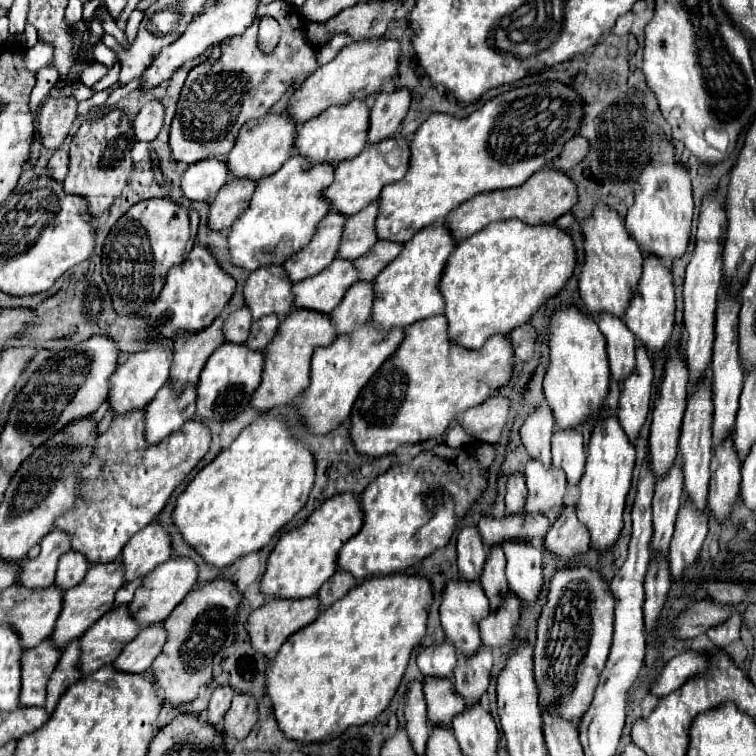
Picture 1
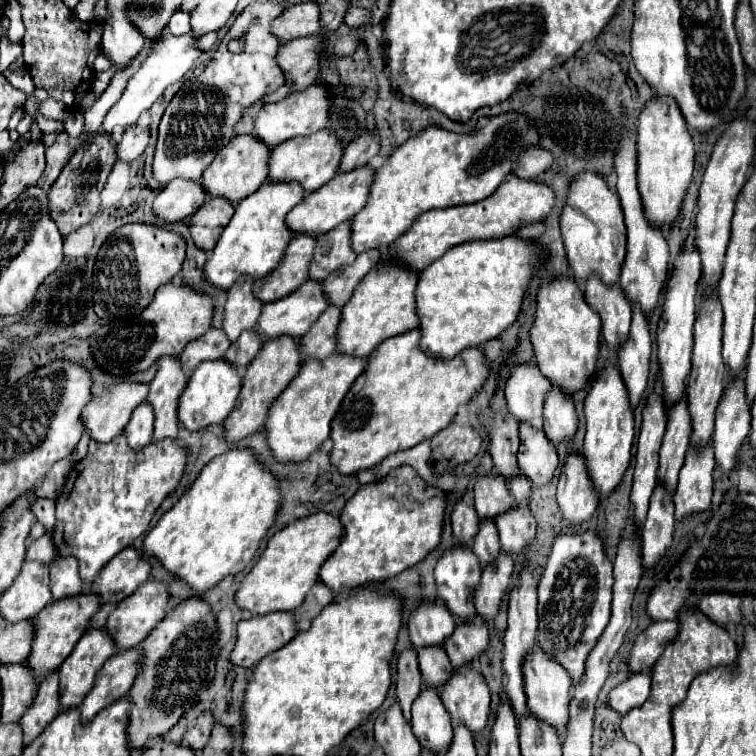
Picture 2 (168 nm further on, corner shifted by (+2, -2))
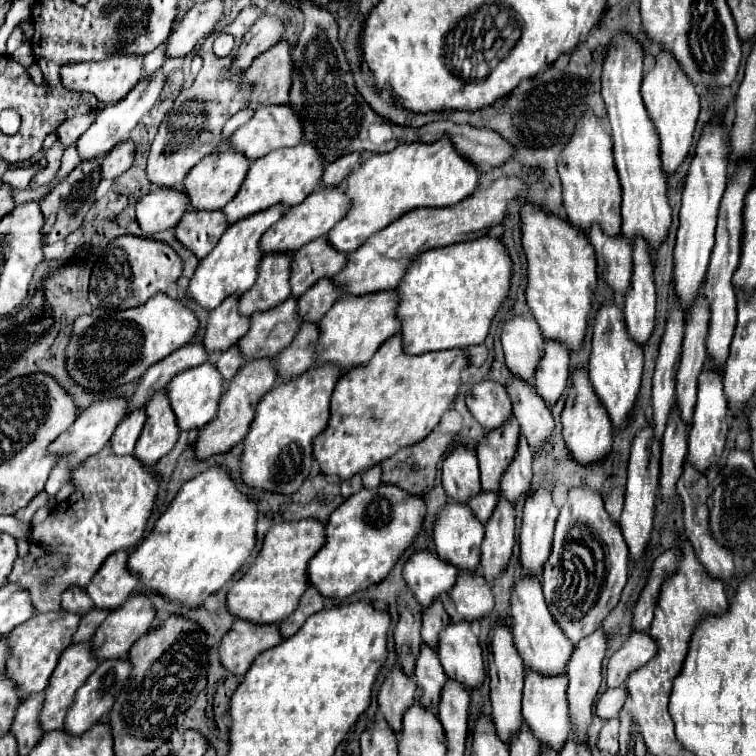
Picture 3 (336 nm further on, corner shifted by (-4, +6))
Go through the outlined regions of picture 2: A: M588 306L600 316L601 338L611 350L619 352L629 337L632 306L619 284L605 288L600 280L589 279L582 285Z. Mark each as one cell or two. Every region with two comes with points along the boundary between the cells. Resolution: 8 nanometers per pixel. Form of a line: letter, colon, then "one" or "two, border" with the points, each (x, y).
A: one

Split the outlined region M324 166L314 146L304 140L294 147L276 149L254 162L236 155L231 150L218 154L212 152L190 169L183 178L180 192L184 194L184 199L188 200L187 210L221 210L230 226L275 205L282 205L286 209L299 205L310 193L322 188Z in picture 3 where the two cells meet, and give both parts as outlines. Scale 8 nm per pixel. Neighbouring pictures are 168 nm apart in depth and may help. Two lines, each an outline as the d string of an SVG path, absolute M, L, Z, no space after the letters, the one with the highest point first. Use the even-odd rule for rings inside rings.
M304 140L294 147L276 149L261 160L250 162L246 179L242 181L234 199L221 209L221 213L226 216L230 226L254 213L273 208L275 205L282 205L286 209L299 205L310 193L322 188L324 166L314 146L307 144Z
M223 151L218 154L212 152L204 156L183 178L180 192L184 194L184 199L188 200L187 210L193 212L214 212L221 210L238 193L242 181L246 179L250 160L244 159L235 152Z

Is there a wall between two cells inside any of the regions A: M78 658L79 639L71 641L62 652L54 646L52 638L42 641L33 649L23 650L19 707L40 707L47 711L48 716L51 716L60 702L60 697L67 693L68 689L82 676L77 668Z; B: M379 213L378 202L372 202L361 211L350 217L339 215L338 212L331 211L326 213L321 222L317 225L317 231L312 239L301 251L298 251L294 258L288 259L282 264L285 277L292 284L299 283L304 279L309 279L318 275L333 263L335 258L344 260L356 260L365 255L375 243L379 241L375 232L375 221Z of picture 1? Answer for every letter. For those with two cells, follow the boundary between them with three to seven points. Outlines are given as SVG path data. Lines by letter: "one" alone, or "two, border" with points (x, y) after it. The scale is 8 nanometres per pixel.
A: two, border (62, 652), (47, 680), (43, 708)
B: two, border (346, 217), (340, 237), (335, 257)

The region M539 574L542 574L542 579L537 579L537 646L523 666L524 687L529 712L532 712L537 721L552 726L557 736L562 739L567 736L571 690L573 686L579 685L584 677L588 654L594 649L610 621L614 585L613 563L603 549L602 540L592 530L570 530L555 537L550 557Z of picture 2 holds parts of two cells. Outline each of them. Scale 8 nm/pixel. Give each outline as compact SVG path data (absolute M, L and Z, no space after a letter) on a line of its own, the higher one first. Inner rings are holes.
M570 530L555 537L550 557L539 574L542 574L542 579L537 579L537 646L565 669L573 686L579 685L584 677L588 654L594 649L610 621L614 585L613 563L603 549L602 540L592 530Z
M536 646L531 656L527 657L523 670L529 712L532 712L532 716L536 717L537 721L552 726L559 738L564 738L567 736L571 690L573 689L568 673L561 668L560 664L541 652L539 646Z

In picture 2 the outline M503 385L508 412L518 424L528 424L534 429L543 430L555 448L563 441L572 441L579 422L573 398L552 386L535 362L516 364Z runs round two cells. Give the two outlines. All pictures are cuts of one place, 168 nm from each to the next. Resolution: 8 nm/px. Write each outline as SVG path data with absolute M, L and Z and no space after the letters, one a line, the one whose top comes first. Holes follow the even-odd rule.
M516 364L503 385L508 412L515 421L543 430L544 403L552 384L542 375L537 364Z
M552 386L544 403L543 431L555 448L563 441L572 441L576 435L579 422L576 413L573 398Z

